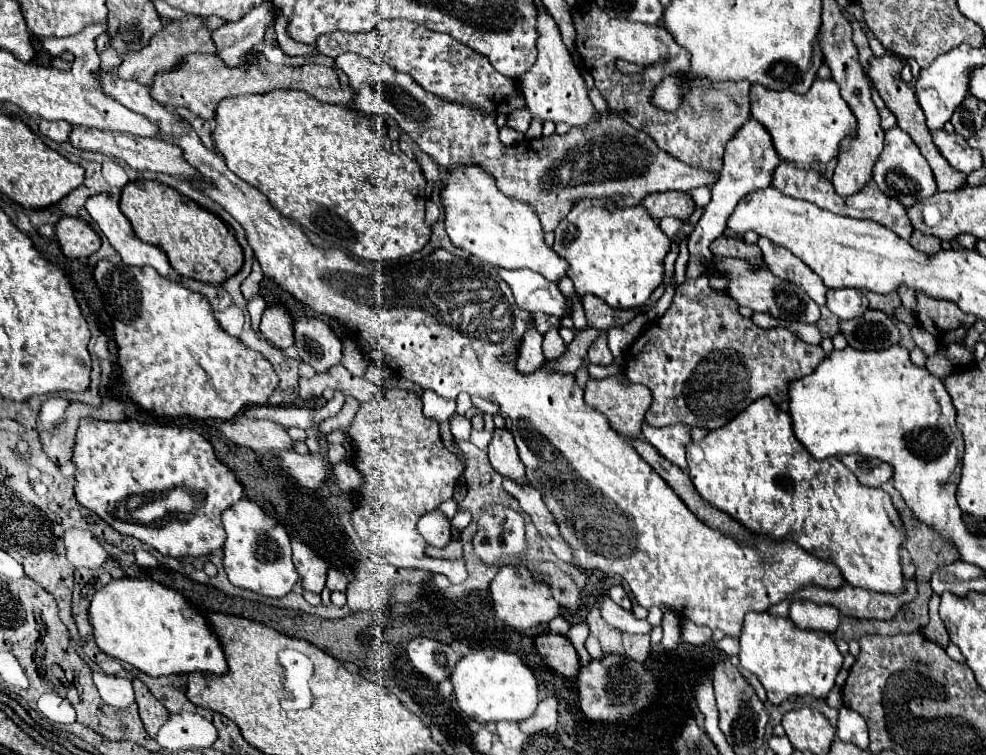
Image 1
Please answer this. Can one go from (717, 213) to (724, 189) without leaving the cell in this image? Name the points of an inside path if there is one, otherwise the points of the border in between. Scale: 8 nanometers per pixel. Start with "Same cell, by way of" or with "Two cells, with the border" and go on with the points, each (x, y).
Same cell, by way of (726, 201)

